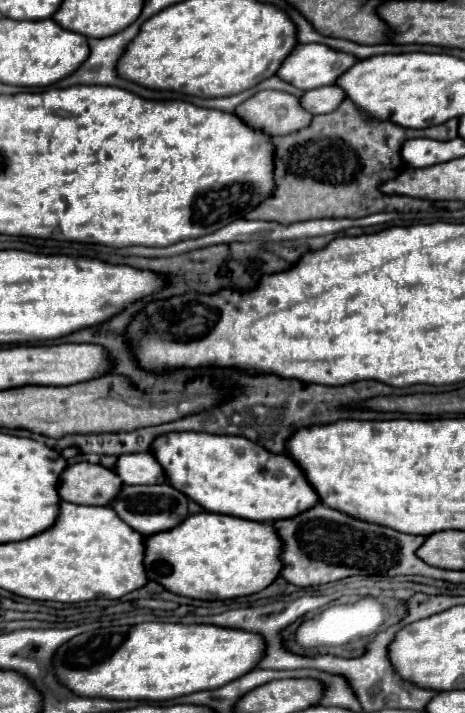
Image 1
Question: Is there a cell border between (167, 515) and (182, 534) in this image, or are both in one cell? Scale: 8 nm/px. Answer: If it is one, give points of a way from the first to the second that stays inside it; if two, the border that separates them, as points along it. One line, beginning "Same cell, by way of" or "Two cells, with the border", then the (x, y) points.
Two cells, with the border (147, 537), (159, 534), (160, 532), (166, 532), (166, 530), (172, 530), (172, 528), (176, 528), (178, 524), (181, 524), (189, 516)

